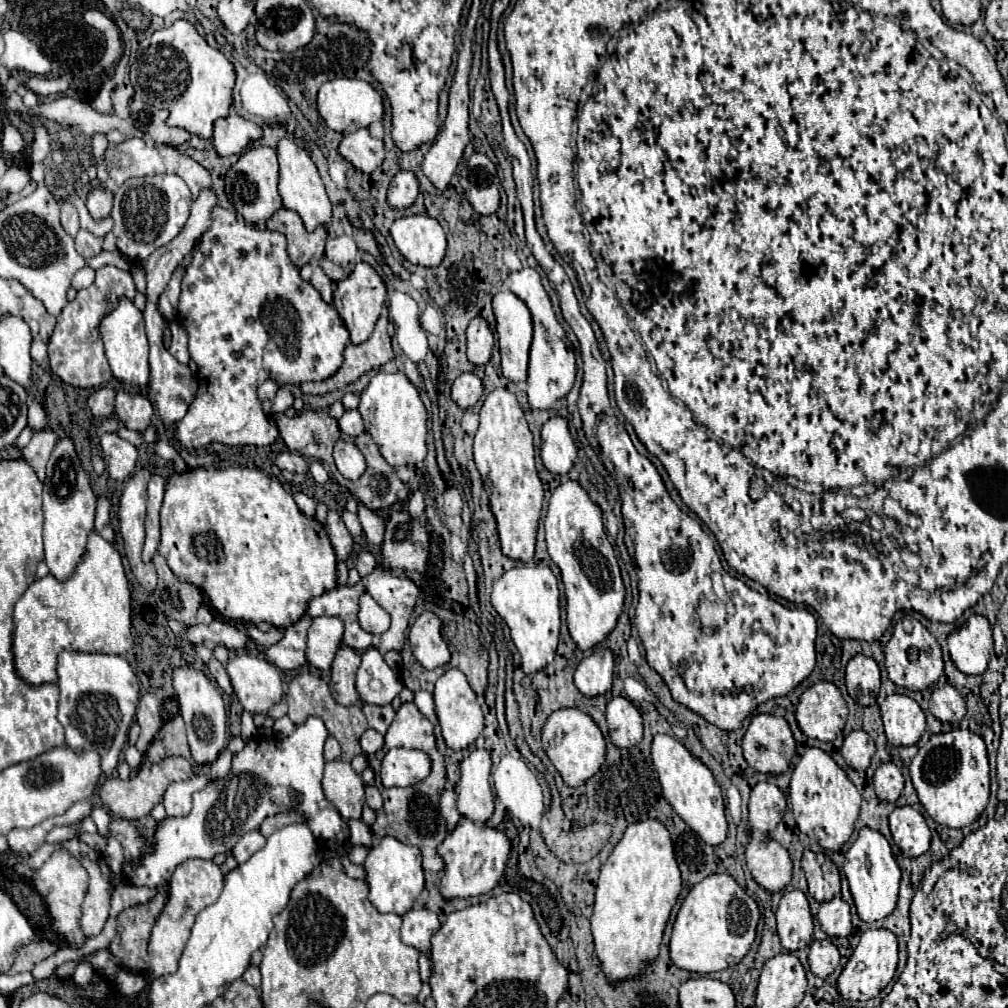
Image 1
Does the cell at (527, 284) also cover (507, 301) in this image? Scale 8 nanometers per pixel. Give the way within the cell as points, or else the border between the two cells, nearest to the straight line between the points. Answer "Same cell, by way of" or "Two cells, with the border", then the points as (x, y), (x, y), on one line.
Two cells, with the border (504, 287), (512, 291), (516, 297), (520, 297), (532, 314), (534, 334), (532, 346), (530, 347), (528, 378)

